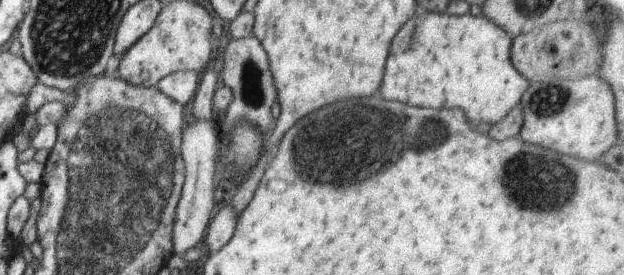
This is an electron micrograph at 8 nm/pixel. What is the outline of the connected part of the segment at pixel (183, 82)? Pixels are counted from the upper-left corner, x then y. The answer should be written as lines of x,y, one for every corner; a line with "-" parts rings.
178,71
165,76
157,87
165,96
187,108
201,83
201,74
196,71

